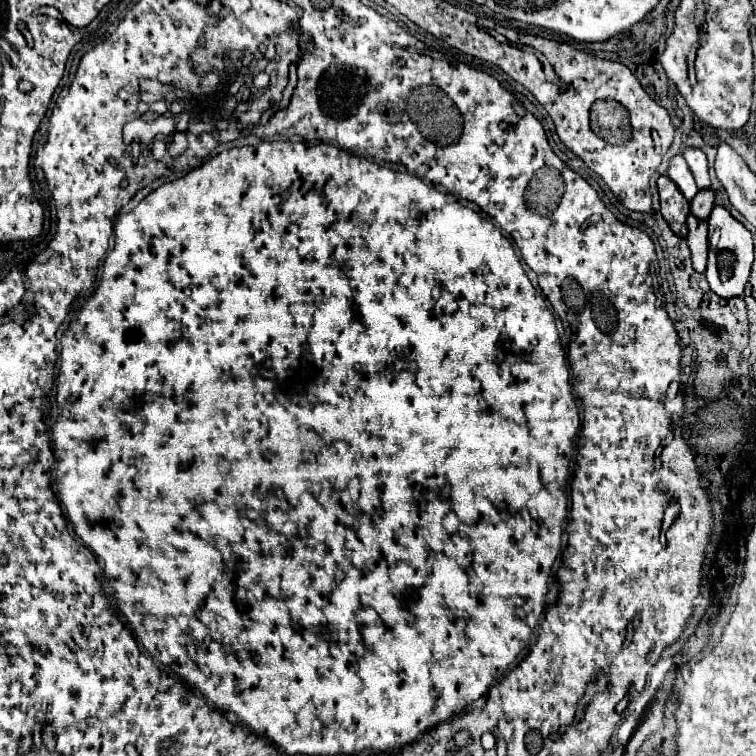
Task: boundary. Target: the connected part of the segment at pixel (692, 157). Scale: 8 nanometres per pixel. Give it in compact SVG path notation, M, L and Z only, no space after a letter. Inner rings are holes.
M685 149L683 157L689 165L689 169L693 171L693 177L697 181L699 189L709 189L711 181L709 181L709 173L707 173L707 157L701 149Z

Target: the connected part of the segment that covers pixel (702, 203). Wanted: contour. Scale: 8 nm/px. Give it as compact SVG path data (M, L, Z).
M699 191L693 199L691 199L691 213L699 219L707 219L711 209L713 209L713 203L715 203L715 195L713 191Z

